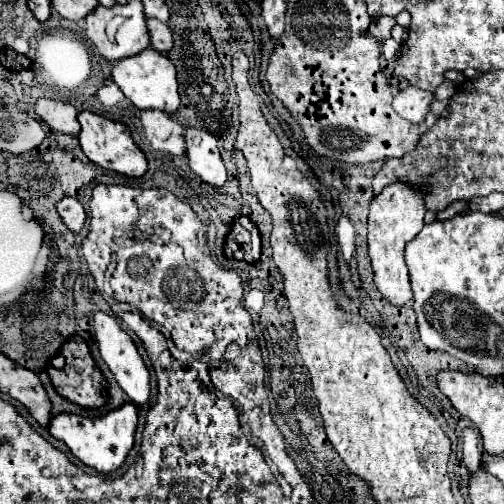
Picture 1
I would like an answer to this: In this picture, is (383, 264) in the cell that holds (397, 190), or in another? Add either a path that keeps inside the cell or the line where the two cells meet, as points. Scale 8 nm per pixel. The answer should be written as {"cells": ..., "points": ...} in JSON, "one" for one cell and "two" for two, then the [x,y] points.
{"cells":"one","points":[[387,262]]}

